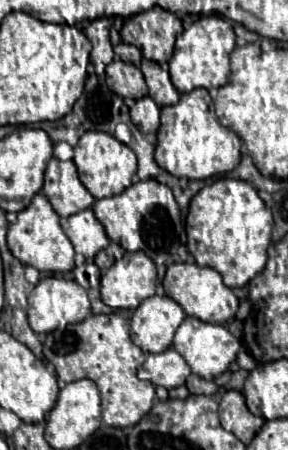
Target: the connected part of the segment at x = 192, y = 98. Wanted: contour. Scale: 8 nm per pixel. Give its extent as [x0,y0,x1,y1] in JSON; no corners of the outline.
[155,88,241,180]

